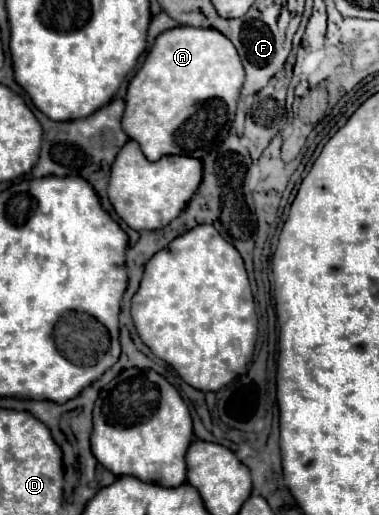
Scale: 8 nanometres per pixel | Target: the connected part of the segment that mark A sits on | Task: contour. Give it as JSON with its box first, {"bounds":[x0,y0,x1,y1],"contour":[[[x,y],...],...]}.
{"bounds":[123,26,243,160],"contour":[[[177,26],[165,30],[157,36],[153,48],[149,50],[143,66],[137,70],[129,82],[123,114],[123,130],[131,140],[137,140],[143,154],[149,160],[159,160],[163,154],[183,154],[193,158],[203,158],[207,152],[217,148],[219,138],[229,130],[237,98],[243,86],[243,64],[231,40],[213,28],[193,28]]]}

